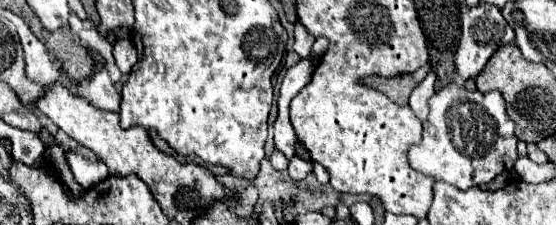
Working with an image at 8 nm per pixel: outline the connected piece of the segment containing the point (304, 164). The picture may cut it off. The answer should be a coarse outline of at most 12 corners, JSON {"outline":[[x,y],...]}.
{"outline":[[298,155],[290,159],[292,179],[304,179],[312,173],[312,163]]}

